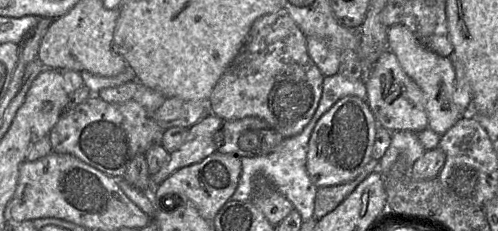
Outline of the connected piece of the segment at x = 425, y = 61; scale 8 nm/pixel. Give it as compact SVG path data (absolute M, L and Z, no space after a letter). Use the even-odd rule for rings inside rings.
M404 25L388 28L388 50L394 53L404 72L421 88L428 118L428 128L442 136L462 116L454 102L455 70L448 57L442 57L426 48Z

